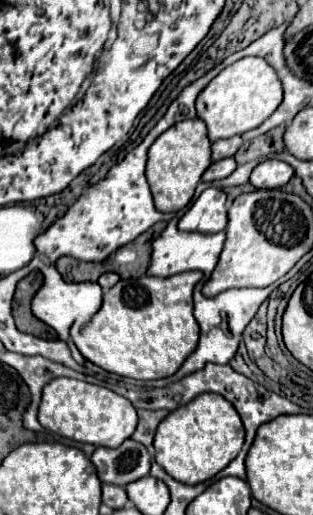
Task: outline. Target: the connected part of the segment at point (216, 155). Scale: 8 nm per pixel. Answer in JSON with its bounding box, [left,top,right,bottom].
[211,136,243,162]

